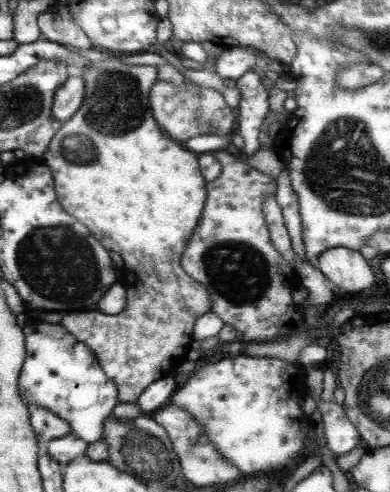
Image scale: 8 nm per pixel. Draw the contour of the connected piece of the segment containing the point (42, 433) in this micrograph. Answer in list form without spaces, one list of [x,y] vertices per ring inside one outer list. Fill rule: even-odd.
[[[35,402],[27,404],[26,407],[29,411],[31,429],[35,432],[39,443],[46,443],[46,441],[51,441],[51,439],[57,439],[57,437],[69,434],[69,425],[49,410],[37,406]]]

